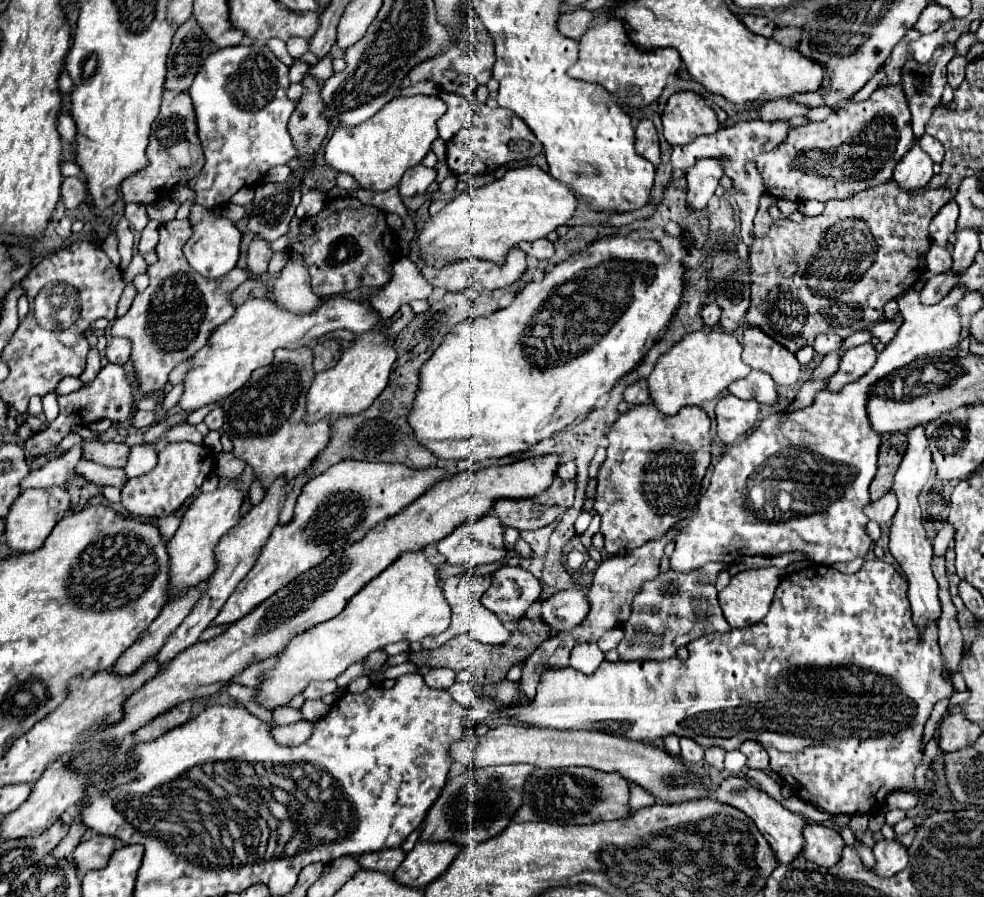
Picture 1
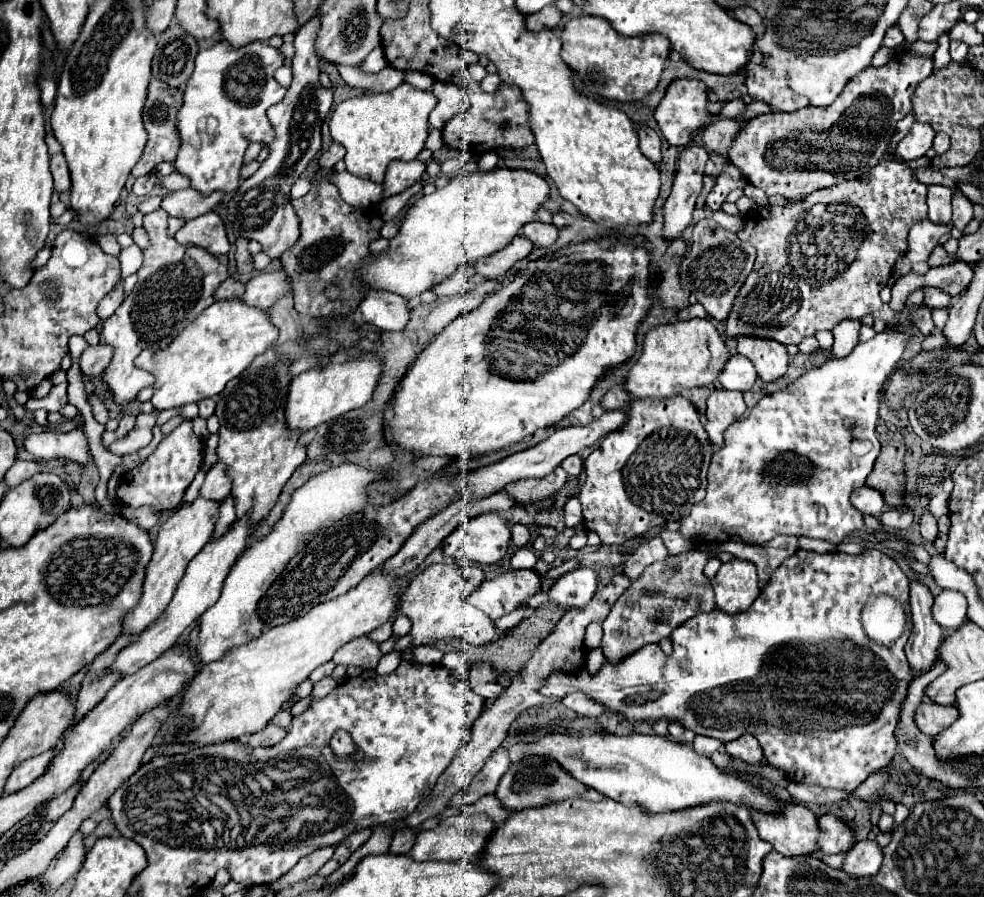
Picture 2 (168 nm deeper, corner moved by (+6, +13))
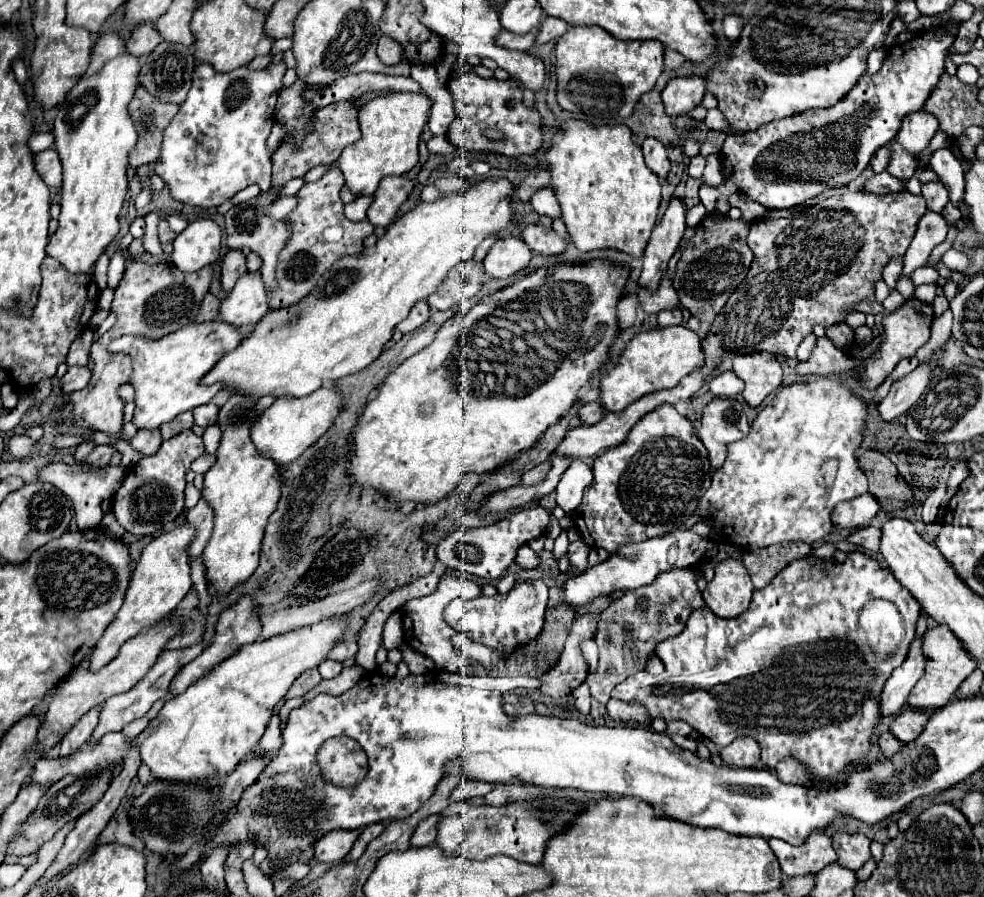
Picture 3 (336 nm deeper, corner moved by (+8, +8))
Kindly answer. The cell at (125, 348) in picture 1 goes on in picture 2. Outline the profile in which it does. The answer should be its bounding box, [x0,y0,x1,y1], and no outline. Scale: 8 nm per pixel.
[81,343,113,375]

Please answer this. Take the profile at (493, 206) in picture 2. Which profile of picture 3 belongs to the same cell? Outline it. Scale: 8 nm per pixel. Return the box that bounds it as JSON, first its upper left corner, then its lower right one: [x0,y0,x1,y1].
[201,178,515,398]

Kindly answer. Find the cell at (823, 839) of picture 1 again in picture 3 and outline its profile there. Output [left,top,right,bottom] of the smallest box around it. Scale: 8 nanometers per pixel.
[833,834,871,870]

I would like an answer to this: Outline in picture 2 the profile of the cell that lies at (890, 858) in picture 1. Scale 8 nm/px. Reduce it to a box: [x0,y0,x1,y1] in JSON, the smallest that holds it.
[843,839,883,877]

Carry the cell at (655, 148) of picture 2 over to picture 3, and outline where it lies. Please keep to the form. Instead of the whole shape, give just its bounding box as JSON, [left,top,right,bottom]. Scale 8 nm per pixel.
[641,138,671,178]

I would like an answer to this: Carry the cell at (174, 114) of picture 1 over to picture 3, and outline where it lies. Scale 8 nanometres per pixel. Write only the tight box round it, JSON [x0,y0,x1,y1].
[129,86,179,168]

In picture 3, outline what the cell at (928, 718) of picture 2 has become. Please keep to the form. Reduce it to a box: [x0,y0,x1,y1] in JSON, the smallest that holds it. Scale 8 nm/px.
[889,710,927,742]

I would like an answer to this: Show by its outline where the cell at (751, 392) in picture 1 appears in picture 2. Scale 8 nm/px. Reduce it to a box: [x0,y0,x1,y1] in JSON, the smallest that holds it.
[721,355,759,391]

